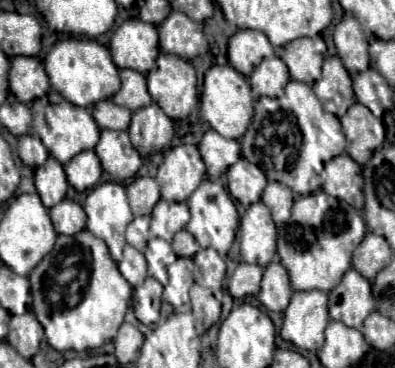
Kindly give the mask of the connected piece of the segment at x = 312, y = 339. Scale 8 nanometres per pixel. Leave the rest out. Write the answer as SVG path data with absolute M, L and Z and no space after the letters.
M294 291L284 311L282 339L306 351L318 351L324 345L324 329L328 325L328 293Z

